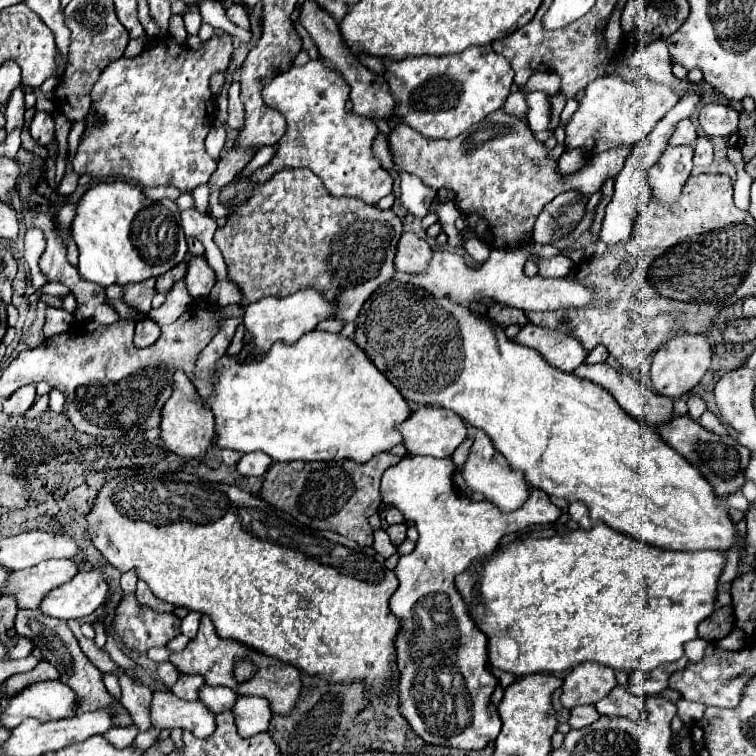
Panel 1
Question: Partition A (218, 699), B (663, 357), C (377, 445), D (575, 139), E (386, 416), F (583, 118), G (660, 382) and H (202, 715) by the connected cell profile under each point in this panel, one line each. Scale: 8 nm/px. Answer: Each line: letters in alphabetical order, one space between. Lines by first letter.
A
B G
C E
D F
H

